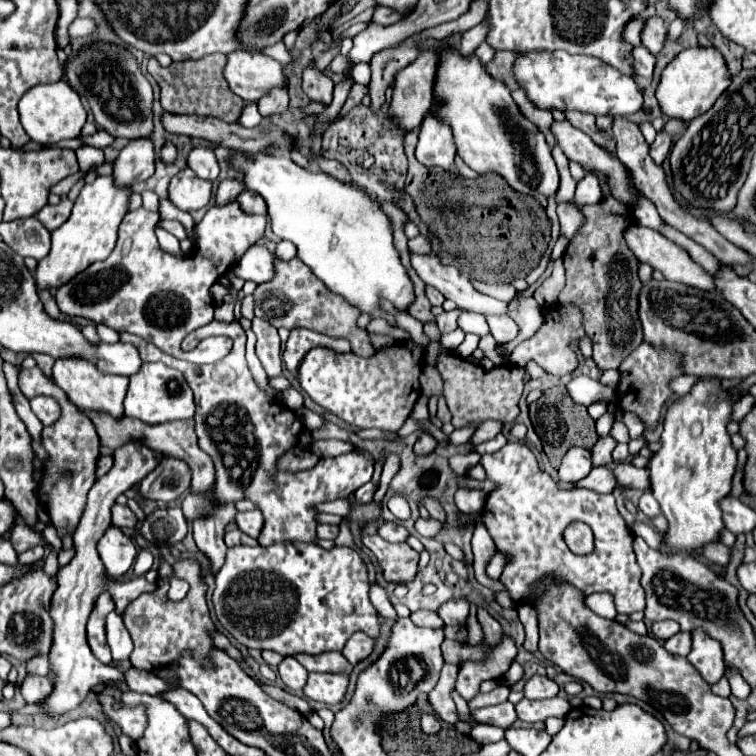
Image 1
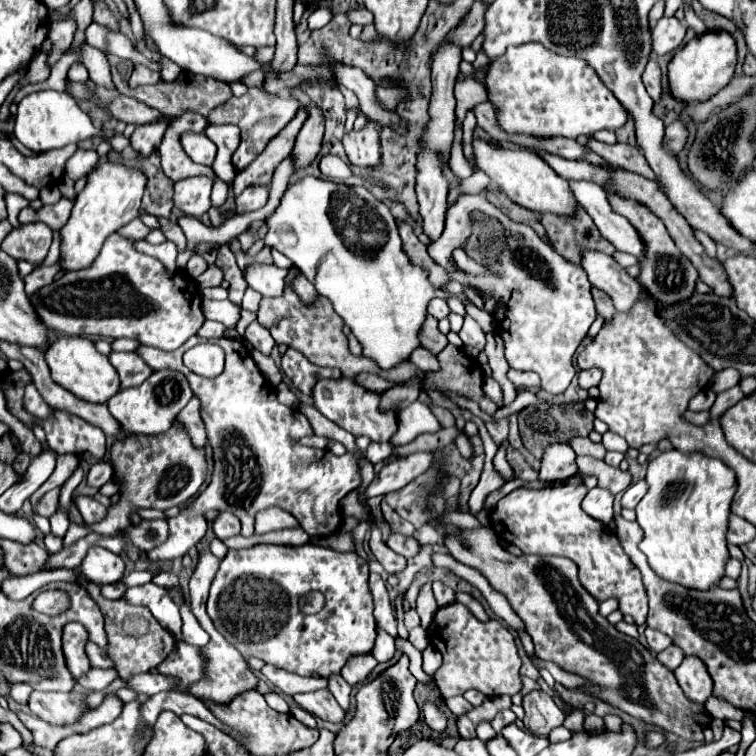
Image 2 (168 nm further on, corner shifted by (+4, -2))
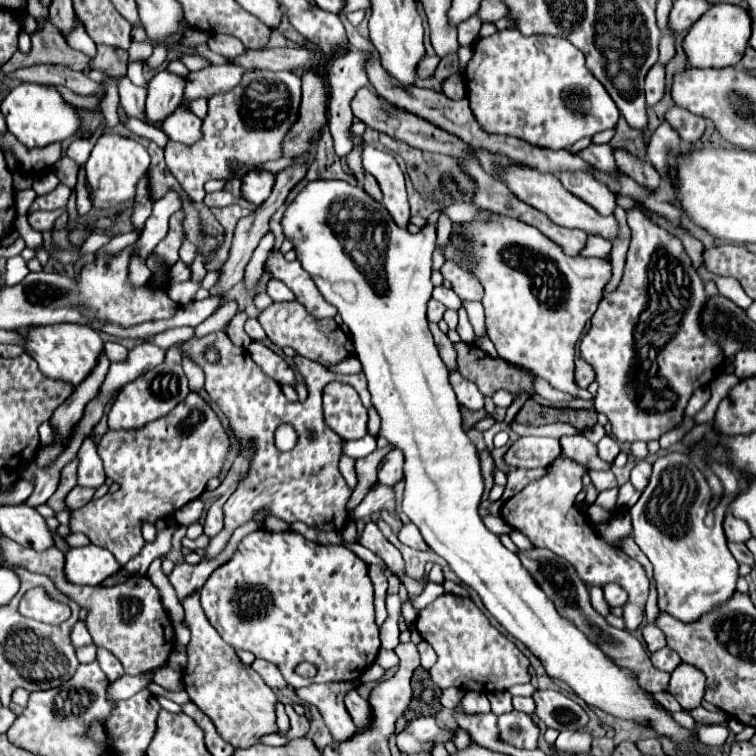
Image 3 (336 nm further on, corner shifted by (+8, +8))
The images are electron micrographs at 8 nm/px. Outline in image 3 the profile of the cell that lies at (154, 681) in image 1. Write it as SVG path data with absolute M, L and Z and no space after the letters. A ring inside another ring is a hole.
M289 704L285 706L285 711L291 720L291 728L289 728L289 732L279 732L279 734L307 734L309 732L307 716L299 716Z

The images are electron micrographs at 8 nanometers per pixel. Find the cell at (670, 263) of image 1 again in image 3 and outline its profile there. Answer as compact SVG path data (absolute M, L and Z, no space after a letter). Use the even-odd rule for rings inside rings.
M563 172L563 174L559 174L559 180L571 194L575 194L583 202L587 202L599 214L603 214L603 216L611 216L613 214L613 210L617 206L615 194L611 194L611 190L605 184L597 182L591 174L585 174L585 172Z

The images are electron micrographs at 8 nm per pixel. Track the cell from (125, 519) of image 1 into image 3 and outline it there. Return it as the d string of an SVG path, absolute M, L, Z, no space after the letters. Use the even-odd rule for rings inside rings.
M75 486L69 494L67 494L67 498L65 498L65 504L67 504L67 508L69 510L77 510L77 508L81 508L81 506L85 506L91 498L93 498L93 494L95 494L95 490L93 488L85 488L85 486Z

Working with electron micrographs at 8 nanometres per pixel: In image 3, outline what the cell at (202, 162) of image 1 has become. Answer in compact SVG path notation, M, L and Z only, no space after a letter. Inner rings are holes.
M179 106L175 110L175 114L171 114L171 118L167 118L167 122L163 122L161 130L167 134L169 140L181 142L185 146L193 146L203 136L201 126L203 126L203 122L193 112L183 110Z

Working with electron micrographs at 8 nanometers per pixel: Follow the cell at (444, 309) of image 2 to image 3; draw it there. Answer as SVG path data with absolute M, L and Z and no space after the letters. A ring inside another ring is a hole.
M435 298L429 300L429 308L427 308L427 318L431 322L439 322L443 318L443 312L445 312L445 306L441 302L437 302Z

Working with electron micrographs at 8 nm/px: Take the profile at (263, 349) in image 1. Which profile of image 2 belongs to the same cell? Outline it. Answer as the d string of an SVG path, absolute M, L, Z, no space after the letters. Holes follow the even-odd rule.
M251 322L247 332L245 332L245 340L249 340L249 344L257 350L261 350L263 354L271 354L275 340L269 336L269 330L265 330L259 322Z

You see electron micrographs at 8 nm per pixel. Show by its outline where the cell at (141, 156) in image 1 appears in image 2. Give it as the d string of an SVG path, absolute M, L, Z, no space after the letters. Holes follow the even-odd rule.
M163 116L163 120L157 120L157 122L153 120L151 124L137 126L137 130L131 136L131 146L141 152L141 158L147 158L161 144L167 130L167 122L169 118Z

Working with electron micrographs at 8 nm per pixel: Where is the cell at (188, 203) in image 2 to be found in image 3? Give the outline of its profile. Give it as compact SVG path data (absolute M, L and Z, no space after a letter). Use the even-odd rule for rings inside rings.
M255 70L243 76L243 82L231 92L209 98L209 112L203 120L203 138L195 146L167 142L165 162L169 172L177 178L185 194L201 204L205 198L205 182L211 178L231 178L229 160L245 164L241 176L253 166L281 156L281 140L297 118L301 100L301 78L295 72Z

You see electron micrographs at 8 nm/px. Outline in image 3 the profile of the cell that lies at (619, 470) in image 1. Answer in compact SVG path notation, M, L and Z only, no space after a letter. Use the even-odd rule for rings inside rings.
M579 434L579 436L563 436L559 442L561 442L563 456L567 456L567 458L579 462L579 464L589 466L591 470L609 470L611 468L609 462L603 462L597 456L595 444L591 444L583 434Z

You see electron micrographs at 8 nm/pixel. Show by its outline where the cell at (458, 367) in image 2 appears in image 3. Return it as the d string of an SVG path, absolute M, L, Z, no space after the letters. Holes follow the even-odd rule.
M457 342L455 350L459 374L477 384L483 396L493 396L499 388L505 388L514 397L521 392L526 392L530 396L536 394L531 374L527 374L526 369L519 370L512 363L491 358L473 344Z

